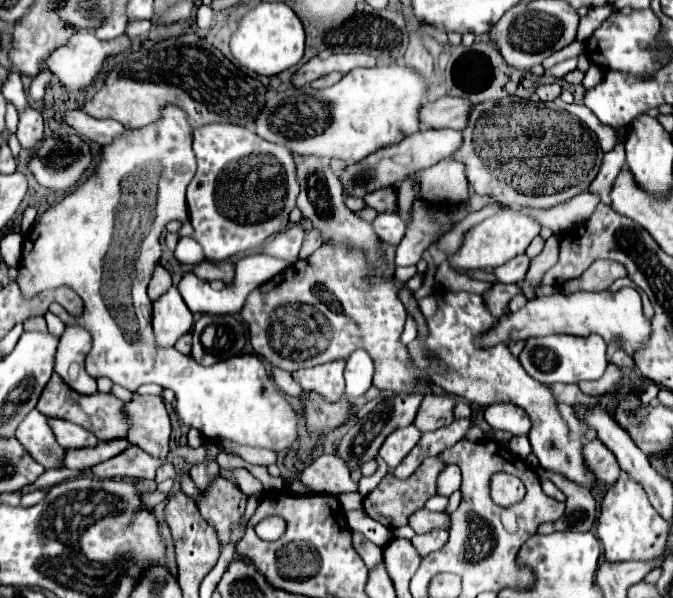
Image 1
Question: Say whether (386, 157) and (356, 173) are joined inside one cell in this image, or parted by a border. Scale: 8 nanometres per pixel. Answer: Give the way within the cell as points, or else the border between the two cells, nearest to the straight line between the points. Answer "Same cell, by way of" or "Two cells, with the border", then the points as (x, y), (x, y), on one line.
Same cell, by way of (371, 164)

